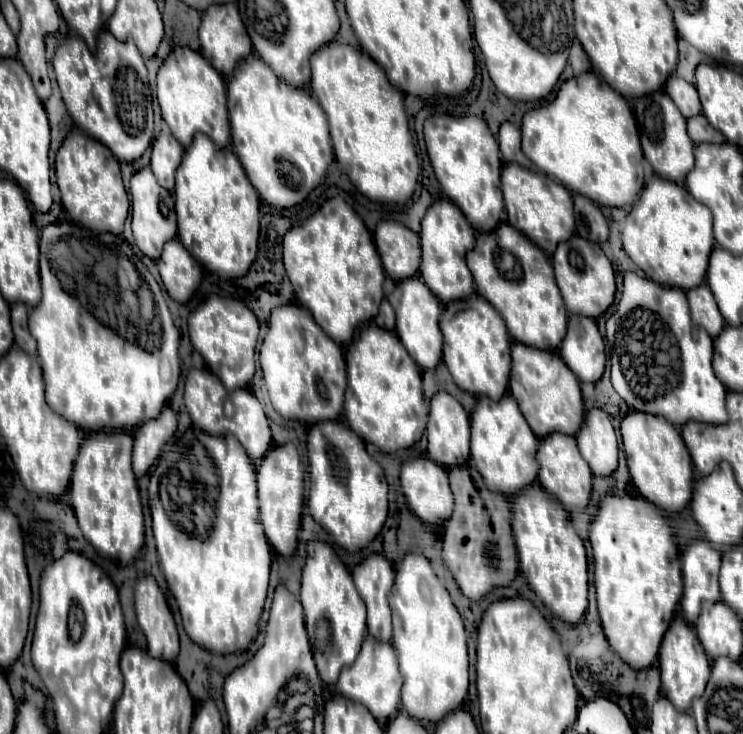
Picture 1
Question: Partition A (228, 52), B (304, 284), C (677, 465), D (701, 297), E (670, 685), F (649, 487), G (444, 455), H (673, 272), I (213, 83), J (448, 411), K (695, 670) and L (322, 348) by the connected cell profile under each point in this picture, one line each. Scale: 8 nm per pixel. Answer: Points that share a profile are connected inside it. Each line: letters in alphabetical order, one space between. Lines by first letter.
A
B
C F
D
E K
G J
H
I
L

